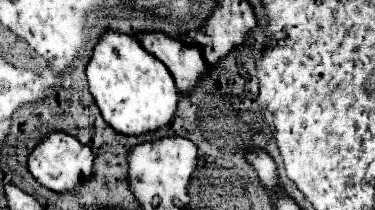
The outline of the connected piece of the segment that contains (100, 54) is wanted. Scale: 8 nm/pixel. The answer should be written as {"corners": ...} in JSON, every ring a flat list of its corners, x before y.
{"corners":[[103,32,101,40,93,48,93,56,85,68,89,92,95,98,101,116,117,132,139,136,161,128,173,120,177,110,179,92,169,70,141,48,137,38,123,32]]}

